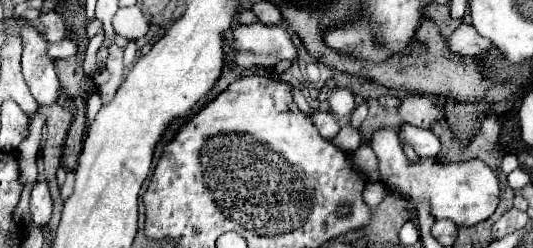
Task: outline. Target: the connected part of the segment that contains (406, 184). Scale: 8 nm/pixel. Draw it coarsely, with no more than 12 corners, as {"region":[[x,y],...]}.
{"region":[[393,129],[375,131],[381,181],[469,227],[499,203],[479,159],[407,161]]}

